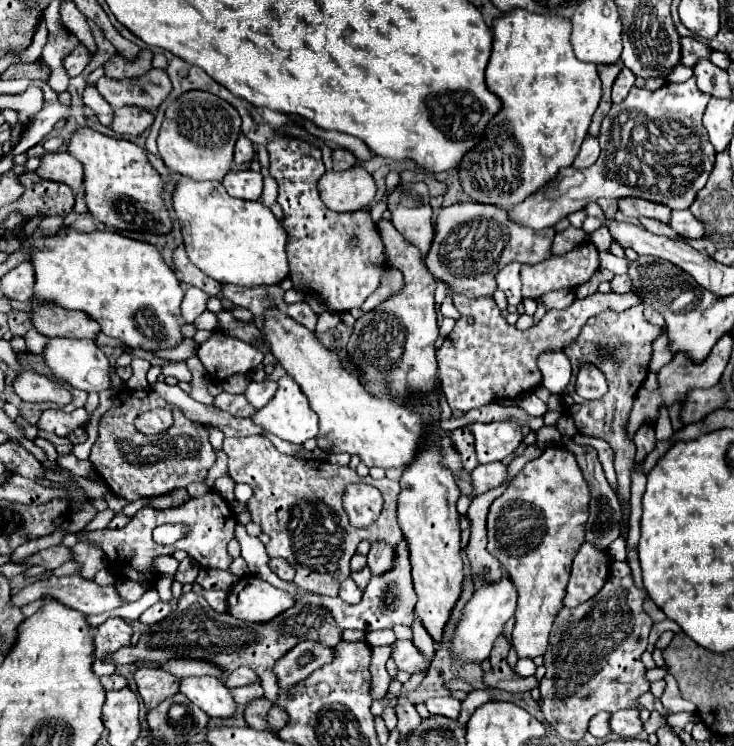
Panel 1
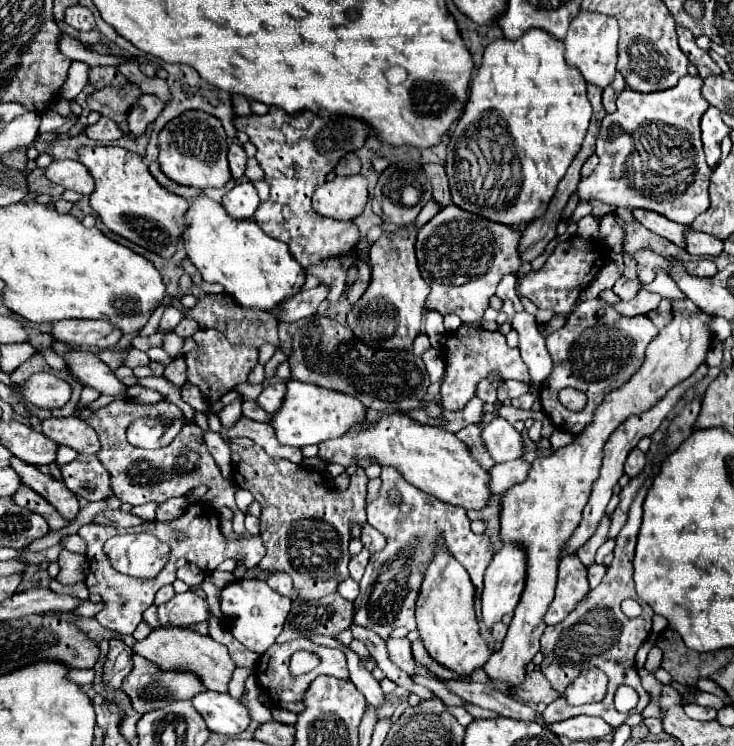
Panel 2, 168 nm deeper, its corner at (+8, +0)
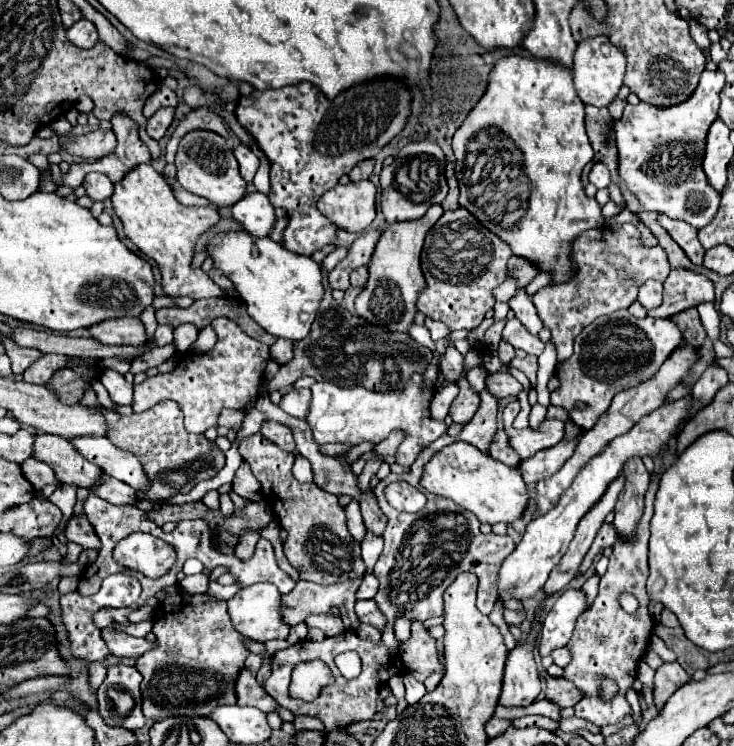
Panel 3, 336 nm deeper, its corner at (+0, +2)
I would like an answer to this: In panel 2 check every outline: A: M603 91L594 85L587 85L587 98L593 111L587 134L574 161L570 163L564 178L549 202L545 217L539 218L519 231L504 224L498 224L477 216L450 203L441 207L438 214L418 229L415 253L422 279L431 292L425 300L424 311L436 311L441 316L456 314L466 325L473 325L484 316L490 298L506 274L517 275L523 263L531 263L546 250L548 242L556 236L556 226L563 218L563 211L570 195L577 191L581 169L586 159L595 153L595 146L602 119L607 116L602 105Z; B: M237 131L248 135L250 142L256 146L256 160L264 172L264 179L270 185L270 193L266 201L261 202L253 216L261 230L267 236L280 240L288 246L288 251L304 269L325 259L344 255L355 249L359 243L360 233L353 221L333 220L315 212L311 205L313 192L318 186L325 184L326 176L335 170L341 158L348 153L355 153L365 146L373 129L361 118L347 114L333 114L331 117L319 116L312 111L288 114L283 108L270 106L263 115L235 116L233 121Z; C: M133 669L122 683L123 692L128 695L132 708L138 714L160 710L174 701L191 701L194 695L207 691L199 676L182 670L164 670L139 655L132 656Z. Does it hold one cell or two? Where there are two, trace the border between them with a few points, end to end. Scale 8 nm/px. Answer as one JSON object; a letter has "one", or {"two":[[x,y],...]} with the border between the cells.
{"A":{"two":[[522,231],[517,246],[517,254],[522,263]]},"B":"one","C":"one"}

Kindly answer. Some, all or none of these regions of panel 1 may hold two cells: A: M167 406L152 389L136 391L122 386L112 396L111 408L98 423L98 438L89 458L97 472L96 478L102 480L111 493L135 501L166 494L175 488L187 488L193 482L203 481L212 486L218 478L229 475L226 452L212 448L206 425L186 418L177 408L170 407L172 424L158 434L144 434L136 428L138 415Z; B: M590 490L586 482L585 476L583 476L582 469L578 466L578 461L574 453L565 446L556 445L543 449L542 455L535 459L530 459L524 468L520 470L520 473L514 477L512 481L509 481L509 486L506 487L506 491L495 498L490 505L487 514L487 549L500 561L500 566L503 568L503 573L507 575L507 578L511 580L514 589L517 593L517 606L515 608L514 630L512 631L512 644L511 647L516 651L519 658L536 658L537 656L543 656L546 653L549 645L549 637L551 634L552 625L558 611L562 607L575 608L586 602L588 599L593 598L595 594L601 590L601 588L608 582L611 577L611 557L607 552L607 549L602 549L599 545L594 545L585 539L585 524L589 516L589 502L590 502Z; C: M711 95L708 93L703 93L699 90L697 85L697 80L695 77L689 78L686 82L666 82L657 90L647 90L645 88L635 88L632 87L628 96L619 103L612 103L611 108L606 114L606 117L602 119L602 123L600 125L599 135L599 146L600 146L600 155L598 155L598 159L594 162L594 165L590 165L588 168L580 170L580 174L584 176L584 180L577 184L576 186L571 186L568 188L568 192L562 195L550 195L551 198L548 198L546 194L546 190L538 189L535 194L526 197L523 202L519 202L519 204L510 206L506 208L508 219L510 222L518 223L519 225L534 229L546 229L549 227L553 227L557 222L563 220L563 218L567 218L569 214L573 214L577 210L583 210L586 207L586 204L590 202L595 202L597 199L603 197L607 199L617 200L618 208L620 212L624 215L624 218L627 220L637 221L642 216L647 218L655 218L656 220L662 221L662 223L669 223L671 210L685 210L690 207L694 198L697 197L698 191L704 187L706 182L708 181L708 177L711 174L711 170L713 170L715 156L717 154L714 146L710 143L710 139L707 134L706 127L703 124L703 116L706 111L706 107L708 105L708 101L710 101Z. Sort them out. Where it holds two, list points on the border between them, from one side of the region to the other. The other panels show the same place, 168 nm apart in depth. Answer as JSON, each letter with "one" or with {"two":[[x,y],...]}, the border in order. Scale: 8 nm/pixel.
{"A":{"two":[[215,450],[215,460],[205,473],[202,478],[203,480]]},"B":{"two":[[585,539],[580,544],[571,561],[562,601],[563,606]]},"C":{"two":[[617,201],[620,197],[626,196],[643,197],[646,200],[661,202],[671,209]]}}

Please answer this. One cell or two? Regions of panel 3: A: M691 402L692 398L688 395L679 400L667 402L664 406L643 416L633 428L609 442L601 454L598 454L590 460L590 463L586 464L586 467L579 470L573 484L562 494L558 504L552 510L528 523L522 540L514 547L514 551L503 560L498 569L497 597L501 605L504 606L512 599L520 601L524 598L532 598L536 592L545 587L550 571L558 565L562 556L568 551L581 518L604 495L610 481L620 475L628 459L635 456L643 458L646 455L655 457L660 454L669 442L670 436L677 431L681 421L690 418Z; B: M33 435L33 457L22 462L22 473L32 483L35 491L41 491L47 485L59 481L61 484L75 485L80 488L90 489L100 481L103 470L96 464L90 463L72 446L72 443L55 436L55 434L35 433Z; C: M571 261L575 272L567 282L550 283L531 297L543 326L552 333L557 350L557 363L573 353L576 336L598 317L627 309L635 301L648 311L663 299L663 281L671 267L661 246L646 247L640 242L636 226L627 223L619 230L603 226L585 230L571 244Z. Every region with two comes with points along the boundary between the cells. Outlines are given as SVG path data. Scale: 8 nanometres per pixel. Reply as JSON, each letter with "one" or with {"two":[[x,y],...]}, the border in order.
{"A":"one","B":{"two":[[33,457],[47,463],[57,480]]},"C":{"two":[[662,282],[652,278],[646,279],[637,288],[637,300]]}}

